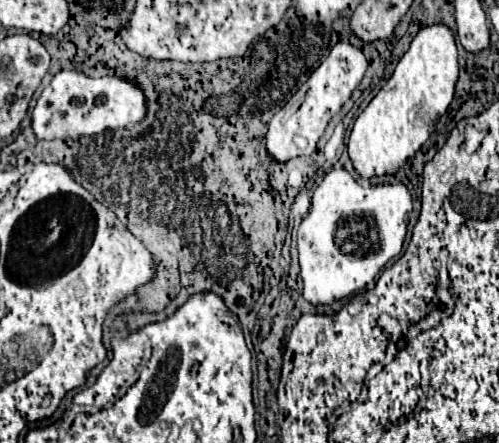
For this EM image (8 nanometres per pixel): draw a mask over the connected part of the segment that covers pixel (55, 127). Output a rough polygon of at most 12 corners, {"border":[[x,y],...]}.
{"border":[[61,70],[41,92],[39,140],[131,130],[143,88]]}

